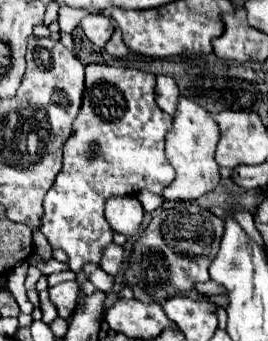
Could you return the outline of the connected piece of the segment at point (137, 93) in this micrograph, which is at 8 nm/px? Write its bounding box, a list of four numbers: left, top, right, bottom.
[40,64,174,307]

